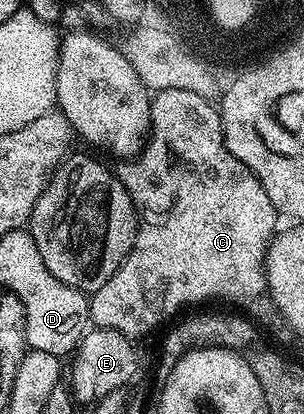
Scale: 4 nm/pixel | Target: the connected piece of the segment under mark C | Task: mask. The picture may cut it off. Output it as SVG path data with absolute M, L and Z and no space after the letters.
M157 90L150 103L150 131L146 143L142 147L140 159L122 159L117 164L119 165L118 169L116 168L116 176L128 191L134 208L138 210L140 224L134 245L122 266L114 272L112 279L108 279L108 283L104 283L104 287L89 294L90 319L97 328L115 329L125 337L139 339L138 337L144 336L145 333L152 332L157 325L164 324L163 326L165 326L171 320L169 317L173 313L181 314L183 312L181 309L185 305L194 305L197 301L210 301L213 297L223 297L226 301L245 303L254 297L263 296L267 292L266 252L270 249L270 243L276 236L274 224L280 221L280 217L274 208L272 199L268 199L268 191L264 191L264 187L260 187L260 179L256 179L256 175L252 175L252 171L248 171L248 167L244 167L244 163L240 163L240 159L236 159L236 155L232 155L228 151L226 140L222 134L222 115L211 112L205 97L196 95L196 91Z

